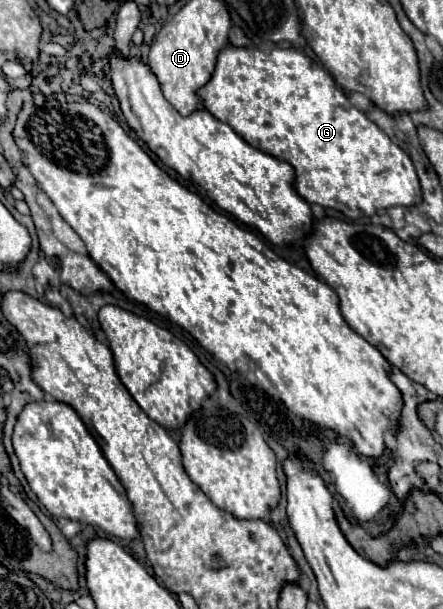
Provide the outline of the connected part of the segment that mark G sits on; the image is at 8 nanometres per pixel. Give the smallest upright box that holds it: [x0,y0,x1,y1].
[198,45,422,219]

